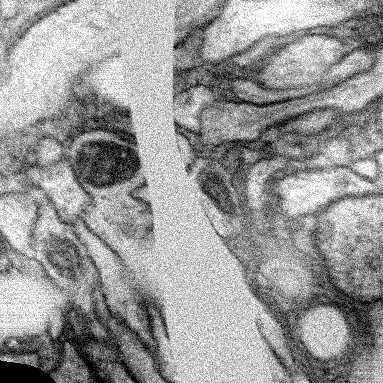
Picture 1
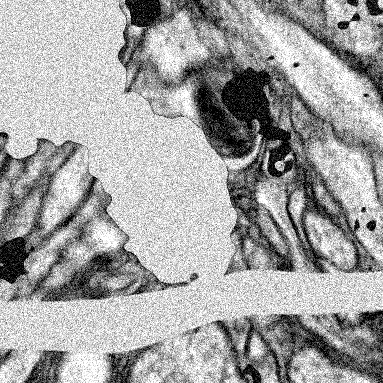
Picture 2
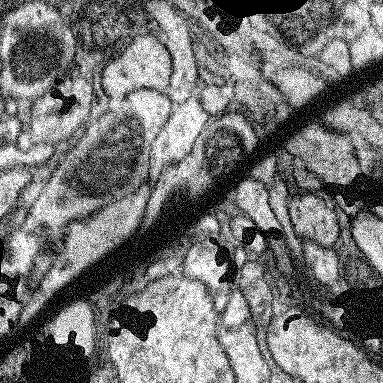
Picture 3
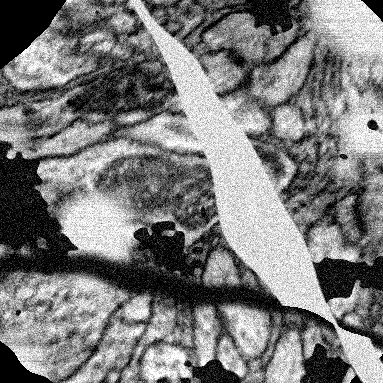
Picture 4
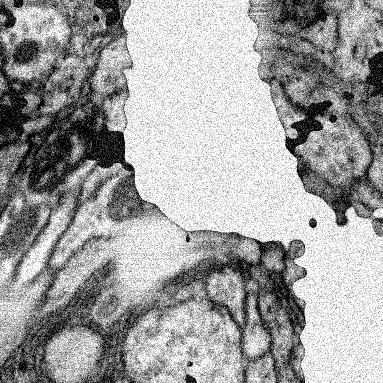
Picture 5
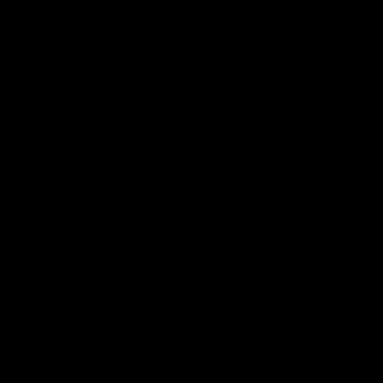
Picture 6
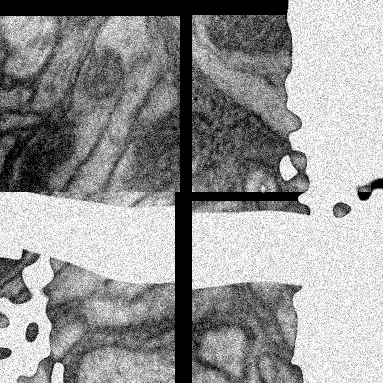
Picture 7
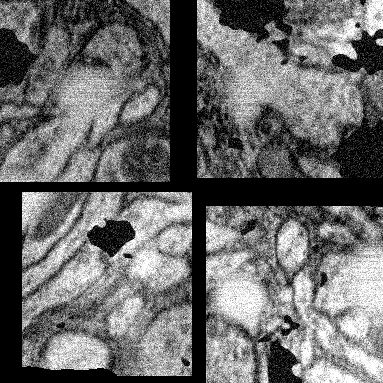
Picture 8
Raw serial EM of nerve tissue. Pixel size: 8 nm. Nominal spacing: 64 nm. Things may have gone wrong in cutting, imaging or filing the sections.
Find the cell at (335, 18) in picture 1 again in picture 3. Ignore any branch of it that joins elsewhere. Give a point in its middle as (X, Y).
(328, 154)

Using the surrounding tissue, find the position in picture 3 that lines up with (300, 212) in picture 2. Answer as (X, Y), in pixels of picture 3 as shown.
(283, 202)

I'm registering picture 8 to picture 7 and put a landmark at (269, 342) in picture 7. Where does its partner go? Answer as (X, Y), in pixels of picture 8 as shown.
(280, 302)

